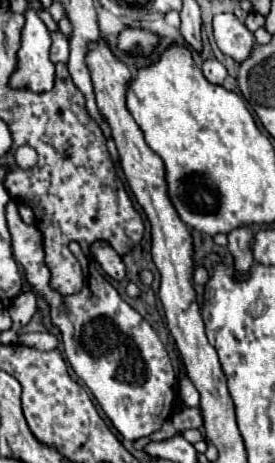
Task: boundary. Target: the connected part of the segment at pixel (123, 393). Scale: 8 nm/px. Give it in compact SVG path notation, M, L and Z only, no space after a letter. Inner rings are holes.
M71 245L73 255L83 267L83 289L75 295L67 295L63 301L73 317L73 341L71 347L65 347L65 355L73 367L73 371L85 381L85 385L91 389L95 399L99 401L105 415L111 419L115 429L129 441L137 441L141 437L147 437L161 429L167 415L171 417L175 409L175 369L171 365L171 359L165 351L165 345L161 343L159 335L153 331L153 327L131 307L127 305L117 289L95 269L93 261L81 251L79 245Z

